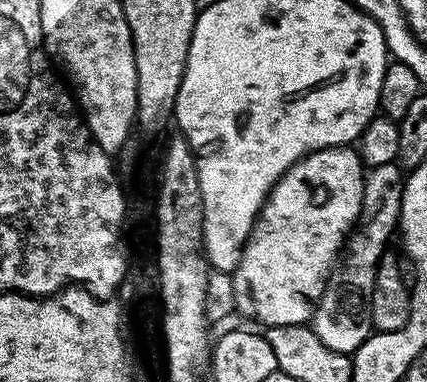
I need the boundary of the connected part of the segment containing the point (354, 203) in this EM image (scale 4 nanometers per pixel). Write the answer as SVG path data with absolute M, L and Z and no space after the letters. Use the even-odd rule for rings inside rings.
M332 146L300 158L273 186L257 223L245 241L237 269L232 271L236 313L262 322L262 327L299 326L308 323L323 296L325 283L361 216L367 170L356 149Z

